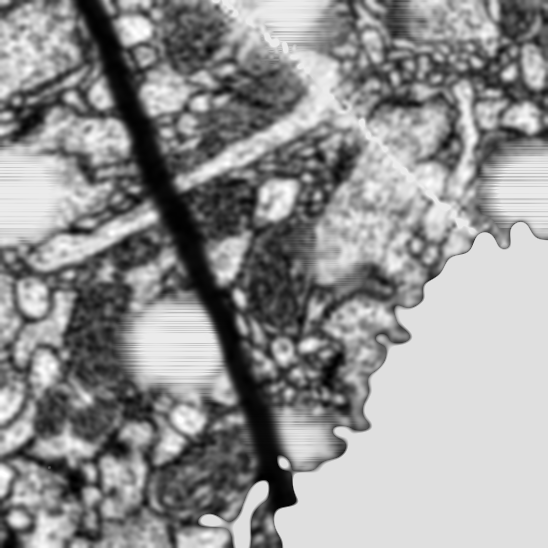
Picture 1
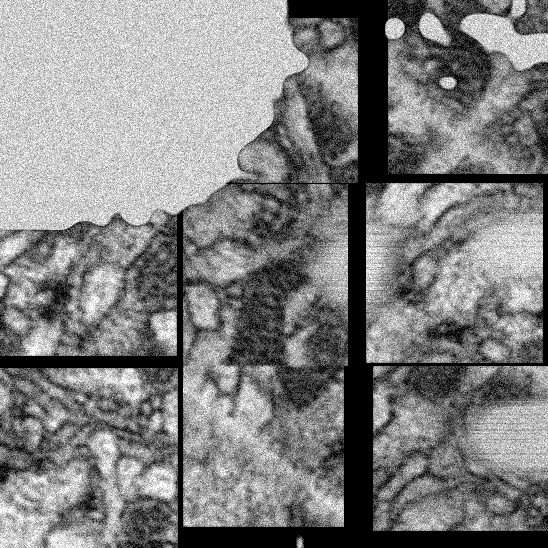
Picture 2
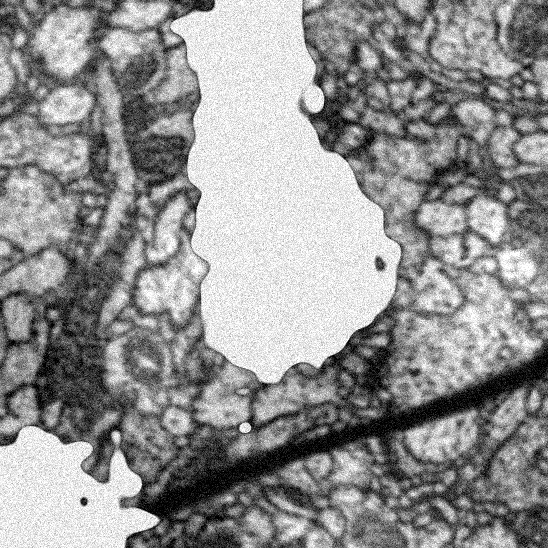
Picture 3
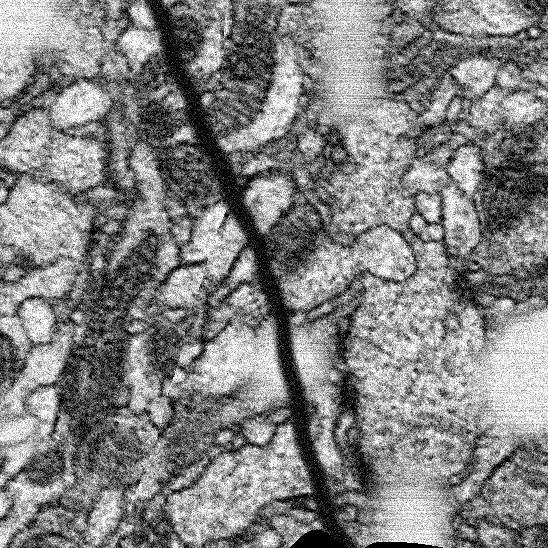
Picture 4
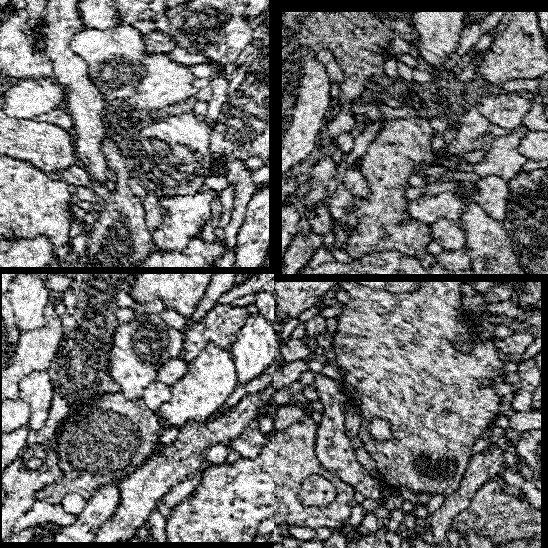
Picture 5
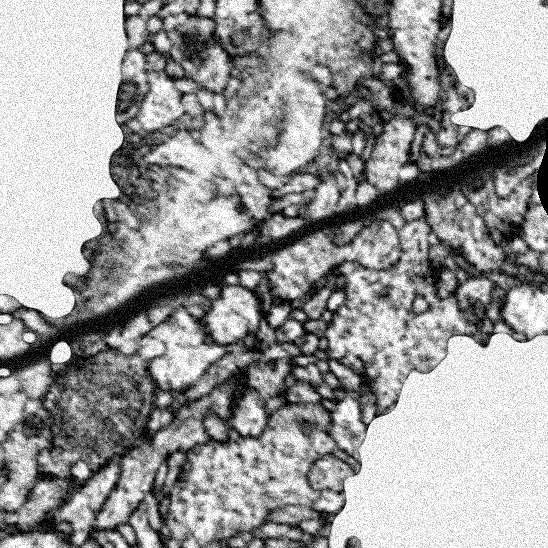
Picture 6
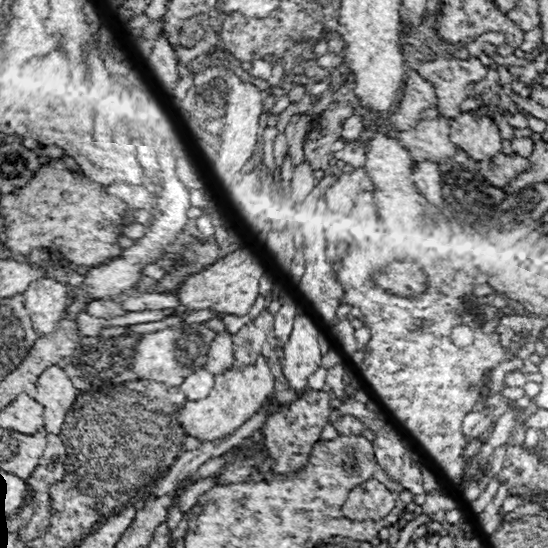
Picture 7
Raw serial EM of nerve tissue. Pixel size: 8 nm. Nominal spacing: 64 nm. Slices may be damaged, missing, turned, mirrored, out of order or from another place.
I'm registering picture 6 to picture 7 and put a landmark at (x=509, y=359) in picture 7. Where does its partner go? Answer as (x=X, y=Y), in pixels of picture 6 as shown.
(x=464, y=330)

